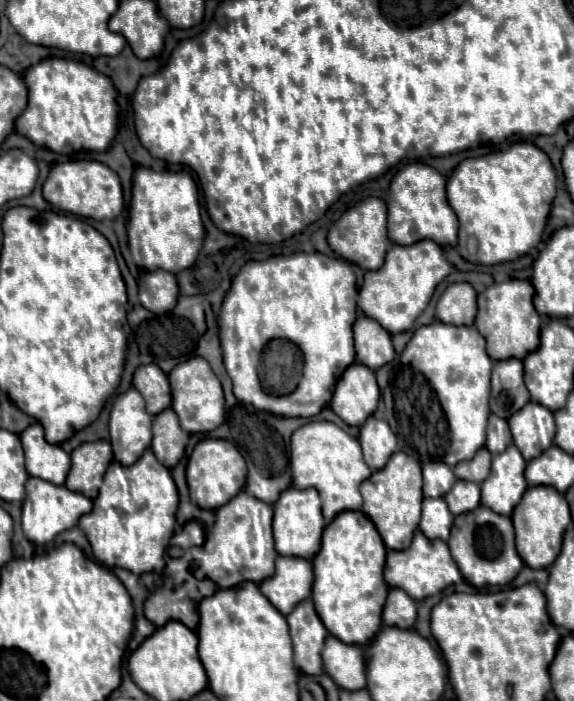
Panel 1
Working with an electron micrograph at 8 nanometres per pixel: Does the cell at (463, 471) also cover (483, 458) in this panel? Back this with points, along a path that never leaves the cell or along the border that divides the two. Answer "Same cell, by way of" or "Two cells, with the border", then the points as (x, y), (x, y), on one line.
Same cell, by way of (470, 477)

